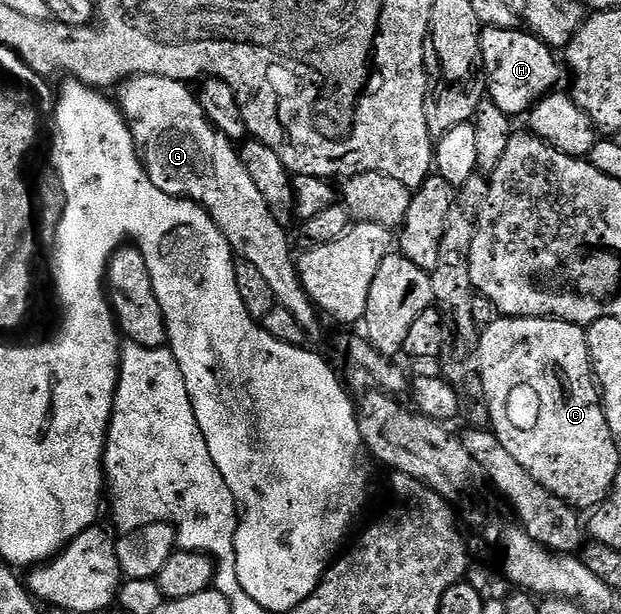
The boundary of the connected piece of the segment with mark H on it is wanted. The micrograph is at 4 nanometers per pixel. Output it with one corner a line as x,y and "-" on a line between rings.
483,27
482,57
484,58
484,80
488,85
488,99
508,117
525,117
543,96
549,96
559,87
558,64
560,68
560,60
559,57
557,60
554,56
557,56
555,49
548,47
543,40
538,39
529,30

